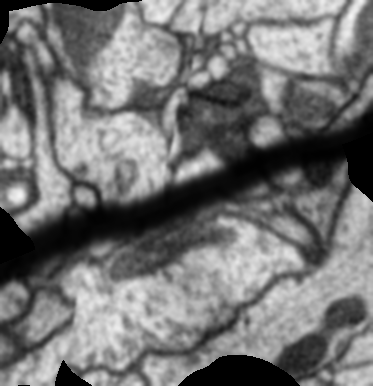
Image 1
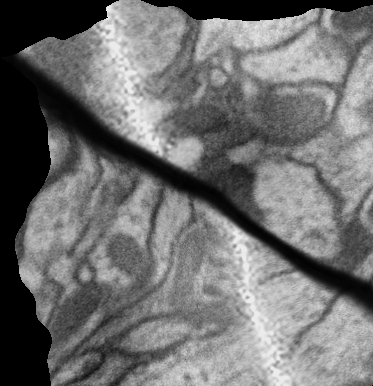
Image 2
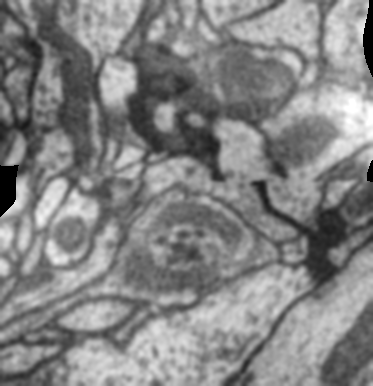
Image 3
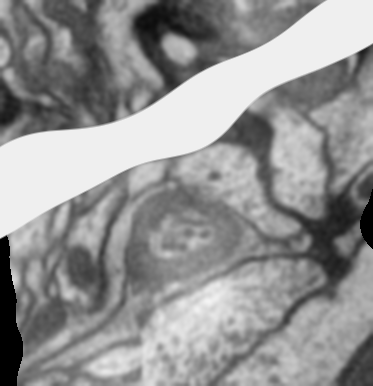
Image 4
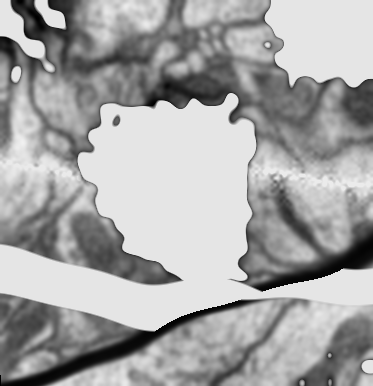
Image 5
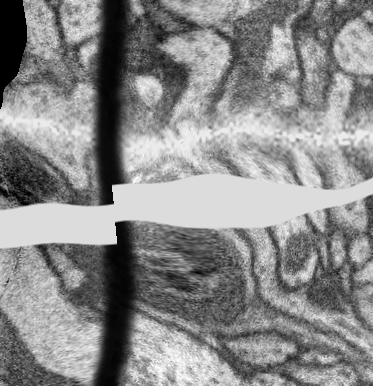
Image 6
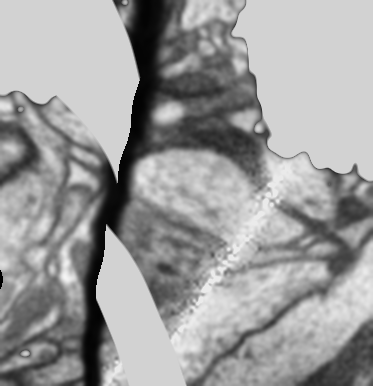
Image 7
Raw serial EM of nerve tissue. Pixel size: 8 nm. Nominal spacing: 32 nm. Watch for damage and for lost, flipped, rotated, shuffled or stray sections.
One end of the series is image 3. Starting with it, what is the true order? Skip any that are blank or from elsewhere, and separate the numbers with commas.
3, 6, 4, 2, 7, 5, 1

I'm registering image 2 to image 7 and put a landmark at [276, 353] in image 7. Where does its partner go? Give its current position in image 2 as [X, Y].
[341, 334]

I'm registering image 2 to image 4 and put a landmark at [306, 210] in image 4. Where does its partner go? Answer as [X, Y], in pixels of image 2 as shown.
[310, 249]

